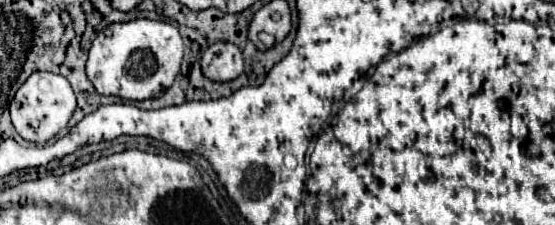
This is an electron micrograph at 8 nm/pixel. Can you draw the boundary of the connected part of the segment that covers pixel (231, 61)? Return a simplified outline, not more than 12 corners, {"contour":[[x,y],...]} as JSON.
{"contour":[[213,43],[201,71],[215,83],[243,73],[243,53],[233,43]]}

